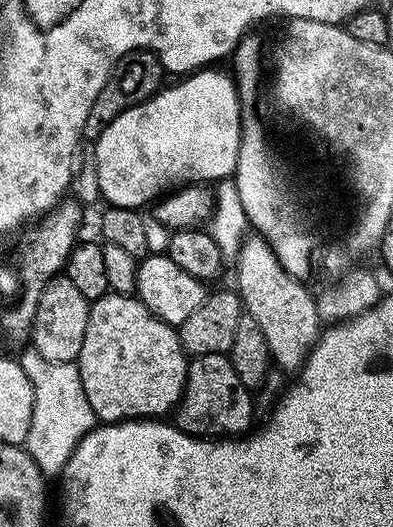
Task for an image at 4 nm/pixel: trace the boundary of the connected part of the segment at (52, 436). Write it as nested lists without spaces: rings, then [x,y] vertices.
[[[30,346],[25,347],[24,353],[19,353],[18,359],[34,390],[34,414],[30,418],[28,440],[36,440],[36,465],[44,477],[59,477],[66,462],[70,462],[70,454],[74,454],[78,442],[82,442],[82,438],[97,427],[96,415],[94,410],[90,410],[90,401],[86,398],[86,390],[82,390],[80,370],[75,363],[49,362]]]

